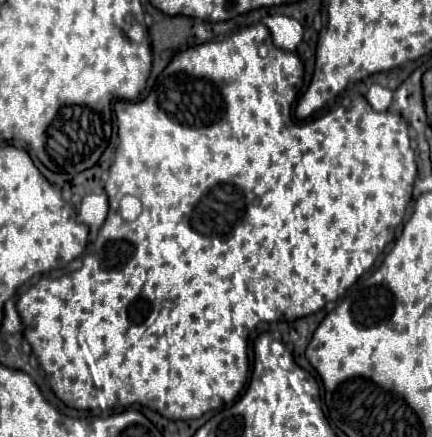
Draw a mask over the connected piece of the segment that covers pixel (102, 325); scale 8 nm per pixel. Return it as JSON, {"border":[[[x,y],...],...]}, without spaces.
{"border":[[[256,24],[220,42],[206,42],[178,52],[162,70],[156,86],[144,100],[118,100],[114,104],[120,144],[104,186],[110,210],[94,240],[94,252],[82,258],[84,264],[80,270],[58,278],[40,278],[16,300],[16,308],[24,324],[24,338],[30,342],[40,366],[48,374],[54,394],[66,406],[76,410],[113,410],[119,406],[126,408],[142,404],[170,420],[200,418],[208,410],[222,407],[224,410],[224,406],[231,406],[240,399],[247,384],[249,359],[246,340],[250,330],[254,330],[258,322],[292,322],[318,312],[326,302],[338,300],[346,288],[372,268],[386,244],[394,240],[394,228],[404,220],[416,180],[416,156],[410,144],[408,124],[396,112],[374,112],[364,96],[354,98],[348,108],[338,106],[312,122],[296,124],[290,118],[290,108],[304,84],[302,76],[304,66],[296,52],[282,52],[276,48],[272,44],[270,30],[264,24]]]}

